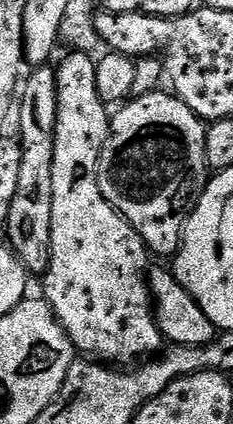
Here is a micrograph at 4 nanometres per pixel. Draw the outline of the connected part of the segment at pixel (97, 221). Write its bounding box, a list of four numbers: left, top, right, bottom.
[44,51,164,363]

